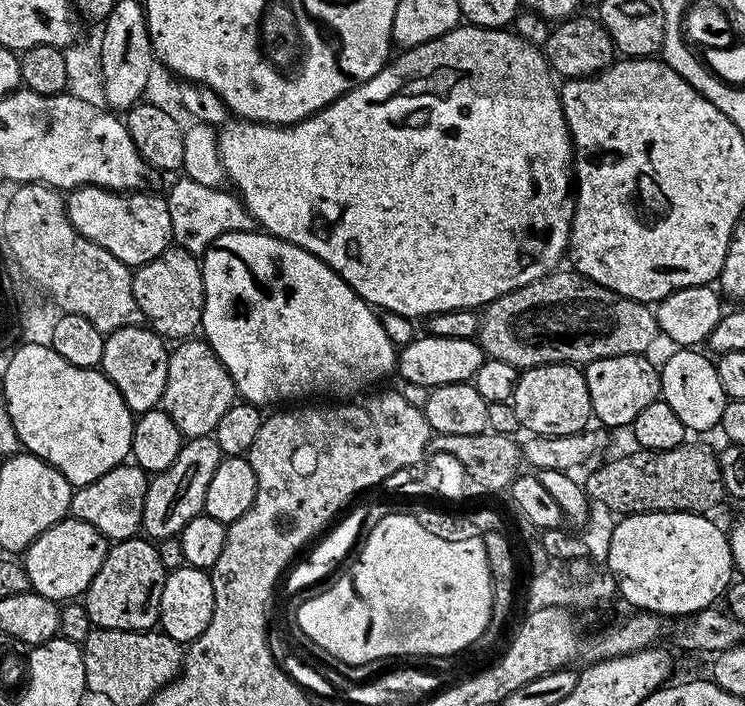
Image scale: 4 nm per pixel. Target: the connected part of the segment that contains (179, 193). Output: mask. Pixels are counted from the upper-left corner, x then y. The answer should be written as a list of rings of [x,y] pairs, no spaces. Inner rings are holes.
[[[187,176],[180,178],[173,184],[170,192],[166,194],[168,209],[170,210],[172,238],[177,247],[184,248],[192,255],[200,256],[220,236],[248,234],[251,233],[252,228],[255,229],[256,223],[253,216],[249,214],[243,201],[235,193],[231,191],[228,191],[228,193],[221,187],[212,188],[204,184],[198,184]]]

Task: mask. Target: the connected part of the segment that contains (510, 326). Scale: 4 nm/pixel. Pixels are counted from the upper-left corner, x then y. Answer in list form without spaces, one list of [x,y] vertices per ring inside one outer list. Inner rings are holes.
[[[557,270],[555,272],[550,272],[547,276],[538,278],[534,282],[530,282],[518,290],[510,290],[506,294],[499,296],[497,300],[491,300],[491,302],[487,304],[480,316],[480,331],[478,333],[478,343],[480,347],[484,349],[485,357],[509,363],[510,366],[517,370],[523,370],[525,368],[533,368],[534,366],[542,366],[543,364],[575,364],[577,366],[586,366],[598,358],[639,356],[649,351],[647,348],[655,342],[656,336],[658,337],[658,325],[656,322],[656,313],[647,303],[619,296],[618,293],[614,290],[610,290],[606,286],[598,286],[598,282],[586,278],[581,272],[575,270],[567,271],[568,272]]]

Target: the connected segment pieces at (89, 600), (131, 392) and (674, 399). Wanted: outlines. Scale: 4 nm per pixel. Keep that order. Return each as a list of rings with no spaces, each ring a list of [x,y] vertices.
[[[148,538],[115,541],[109,547],[102,567],[94,574],[88,591],[82,597],[91,623],[97,628],[146,632],[160,622],[160,603],[166,570],[158,558],[156,544]]]
[[[147,326],[119,328],[105,335],[100,368],[105,378],[120,391],[132,413],[149,412],[163,401],[169,351],[165,337]]]
[[[680,346],[668,356],[665,364],[659,365],[660,395],[678,414],[682,426],[689,432],[708,432],[720,423],[722,414],[728,405],[726,390],[722,390],[722,382],[718,378],[713,357],[703,356],[700,350],[692,346]]]

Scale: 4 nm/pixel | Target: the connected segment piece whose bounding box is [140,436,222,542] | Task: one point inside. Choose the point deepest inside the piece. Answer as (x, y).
(174, 495)

